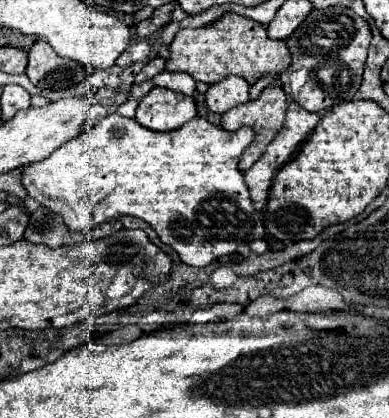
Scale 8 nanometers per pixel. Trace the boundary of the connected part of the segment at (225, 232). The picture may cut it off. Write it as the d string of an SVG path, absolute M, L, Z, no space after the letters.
M111 114L57 148L49 158L29 164L23 170L23 184L41 206L61 212L69 230L85 231L117 216L135 216L151 224L161 242L169 244L185 264L203 268L221 256L235 254L239 246L265 238L261 212L255 210L243 172L237 166L253 138L255 132L249 126L229 132L205 118L193 118L177 130L155 132L131 118Z

